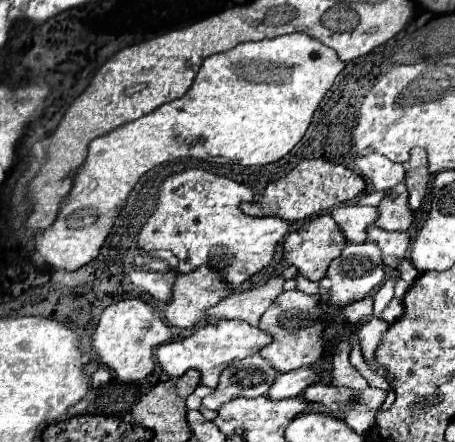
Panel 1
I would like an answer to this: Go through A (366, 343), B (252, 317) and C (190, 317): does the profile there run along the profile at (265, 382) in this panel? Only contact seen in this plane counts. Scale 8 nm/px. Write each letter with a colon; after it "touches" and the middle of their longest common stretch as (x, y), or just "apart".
A: apart
B: apart
C: apart

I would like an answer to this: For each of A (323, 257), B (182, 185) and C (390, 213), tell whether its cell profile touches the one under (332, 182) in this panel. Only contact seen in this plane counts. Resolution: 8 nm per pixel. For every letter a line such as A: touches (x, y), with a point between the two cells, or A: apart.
A: touches (317, 214)
B: touches (261, 216)
C: apart

